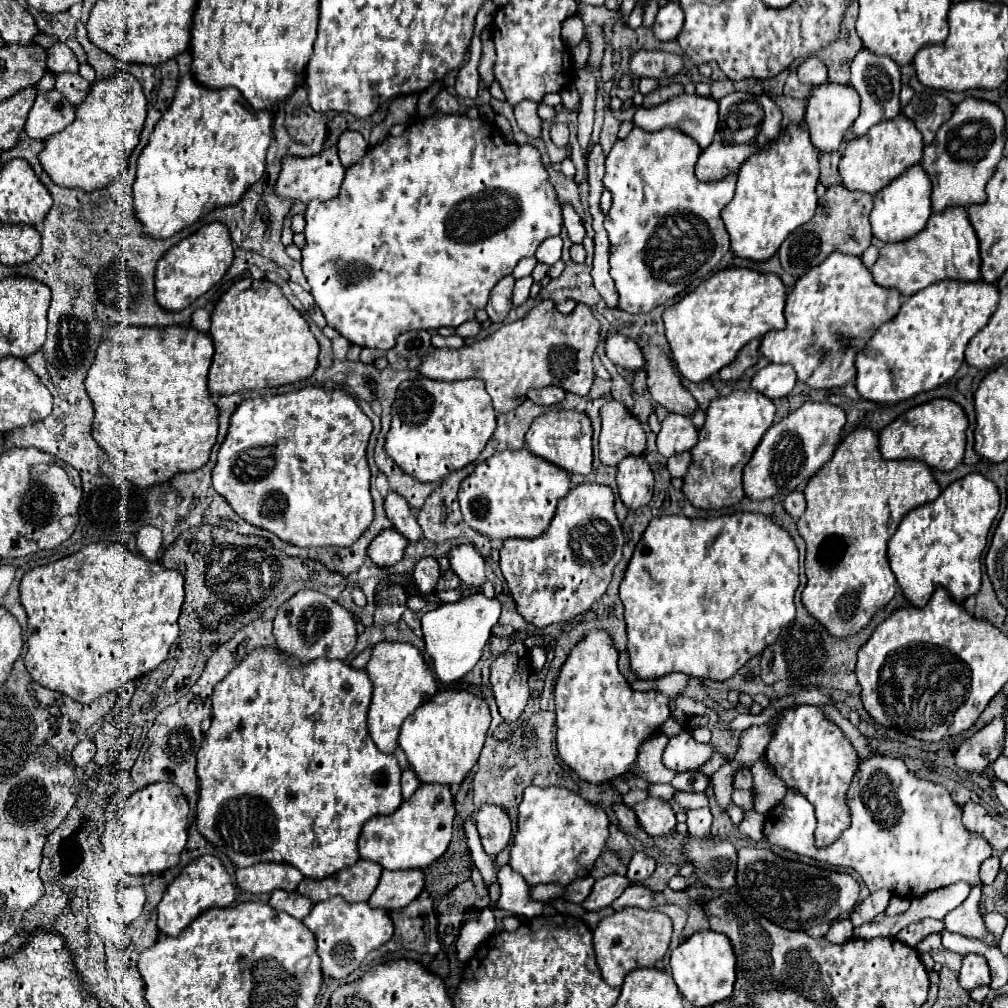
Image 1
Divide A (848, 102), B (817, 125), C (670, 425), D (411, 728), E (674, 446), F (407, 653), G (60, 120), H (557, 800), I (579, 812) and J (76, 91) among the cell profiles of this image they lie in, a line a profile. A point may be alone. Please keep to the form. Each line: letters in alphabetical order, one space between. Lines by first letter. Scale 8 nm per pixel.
A B
C E
D
F
G
H I
J

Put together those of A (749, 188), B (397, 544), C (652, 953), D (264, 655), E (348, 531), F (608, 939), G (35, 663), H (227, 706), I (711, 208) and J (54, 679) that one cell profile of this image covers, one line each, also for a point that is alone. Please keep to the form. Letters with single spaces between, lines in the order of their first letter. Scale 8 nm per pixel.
A
B
C F
D H
E
G J
I

